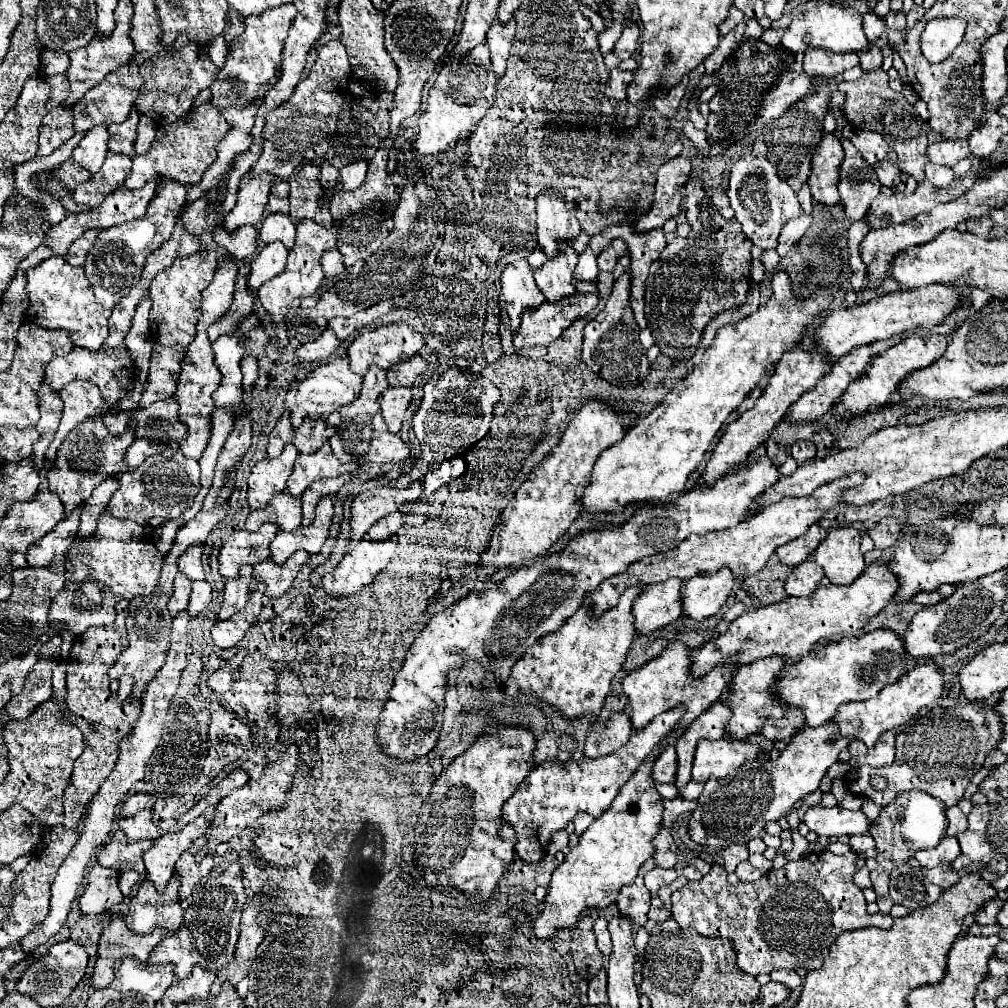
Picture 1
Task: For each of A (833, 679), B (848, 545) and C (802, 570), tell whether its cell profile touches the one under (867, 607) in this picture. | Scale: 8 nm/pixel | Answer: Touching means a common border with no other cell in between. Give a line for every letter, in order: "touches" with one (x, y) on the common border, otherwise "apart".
A: touches (841, 638)
B: touches (852, 581)
C: touches (806, 595)

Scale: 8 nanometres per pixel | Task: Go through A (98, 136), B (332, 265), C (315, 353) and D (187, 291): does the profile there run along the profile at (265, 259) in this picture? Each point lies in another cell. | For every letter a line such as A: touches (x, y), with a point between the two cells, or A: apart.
A: apart
B: apart
C: apart
D: apart

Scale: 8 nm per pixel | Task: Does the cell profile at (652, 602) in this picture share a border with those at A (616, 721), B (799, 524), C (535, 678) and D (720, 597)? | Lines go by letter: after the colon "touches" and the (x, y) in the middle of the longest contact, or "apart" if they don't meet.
A: apart
B: touches (665, 580)
C: touches (631, 610)
D: touches (682, 598)

